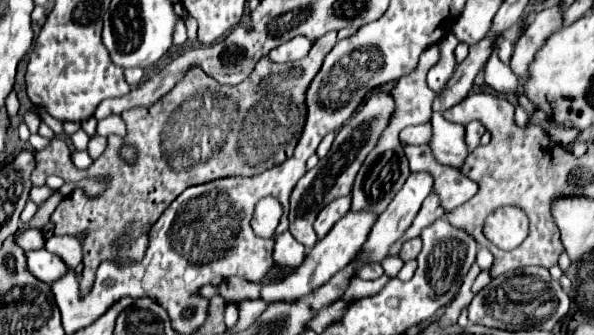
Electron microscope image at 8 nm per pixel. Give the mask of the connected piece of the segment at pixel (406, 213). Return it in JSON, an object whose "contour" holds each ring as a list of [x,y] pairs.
{"contour":[[[427,171],[411,173],[411,175],[407,177],[407,181],[403,183],[403,187],[397,191],[395,199],[389,203],[387,211],[383,211],[383,215],[379,215],[379,219],[377,219],[377,223],[373,225],[373,229],[371,229],[371,233],[369,233],[369,239],[365,241],[365,245],[363,245],[363,249],[359,251],[357,259],[359,259],[361,255],[365,255],[365,251],[367,251],[367,255],[365,255],[363,265],[365,265],[365,263],[371,263],[371,261],[381,261],[381,259],[385,259],[385,257],[387,257],[387,249],[389,249],[389,247],[403,235],[403,231],[411,225],[413,217],[417,215],[421,203],[425,201],[425,197],[427,197],[429,193],[431,193],[431,175],[427,175]]]}

